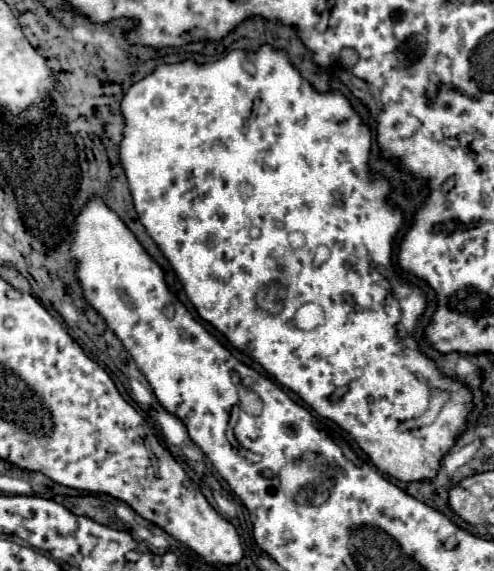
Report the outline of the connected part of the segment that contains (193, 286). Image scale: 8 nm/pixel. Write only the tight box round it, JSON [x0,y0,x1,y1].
[118,44,474,482]

